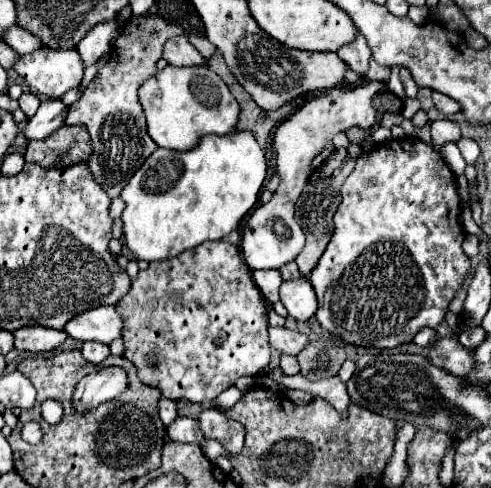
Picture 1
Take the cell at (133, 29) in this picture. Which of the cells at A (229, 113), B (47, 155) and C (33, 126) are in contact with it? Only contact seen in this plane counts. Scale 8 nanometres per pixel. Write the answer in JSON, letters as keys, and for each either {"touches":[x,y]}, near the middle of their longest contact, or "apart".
{"A":{"touches":[144,112]},"B":{"touches":[88,136]},"C":{"touches":[67,115]}}

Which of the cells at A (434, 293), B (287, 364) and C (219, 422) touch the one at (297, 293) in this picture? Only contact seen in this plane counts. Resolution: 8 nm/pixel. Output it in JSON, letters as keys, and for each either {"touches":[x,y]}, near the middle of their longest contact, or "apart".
{"A":{"touches":[315,294]},"B":"apart","C":"apart"}

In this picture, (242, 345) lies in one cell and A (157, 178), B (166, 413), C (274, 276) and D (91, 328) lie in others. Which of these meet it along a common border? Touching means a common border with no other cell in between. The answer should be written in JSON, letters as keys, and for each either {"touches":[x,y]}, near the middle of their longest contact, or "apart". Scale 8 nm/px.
{"A":{"touches":[187,250]},"B":{"touches":[169,398]},"C":{"touches":[258,288]},"D":{"touches":[122,320]}}

